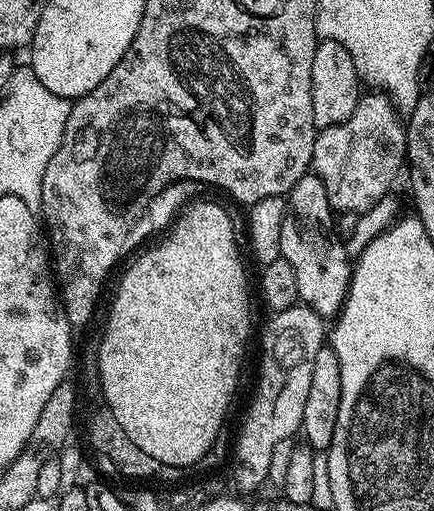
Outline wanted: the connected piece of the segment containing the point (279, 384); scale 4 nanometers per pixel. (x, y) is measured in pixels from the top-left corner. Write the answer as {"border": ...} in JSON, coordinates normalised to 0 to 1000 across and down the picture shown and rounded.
{"border":[[[680,597],[624,614],[604,648],[604,720],[594,734],[594,767],[567,804],[567,822],[548,843],[548,867],[535,875],[539,945],[558,961],[585,961],[622,930],[631,888],[647,867],[696,841],[700,791],[719,753],[719,712],[756,656],[744,618],[703,597]]]}

